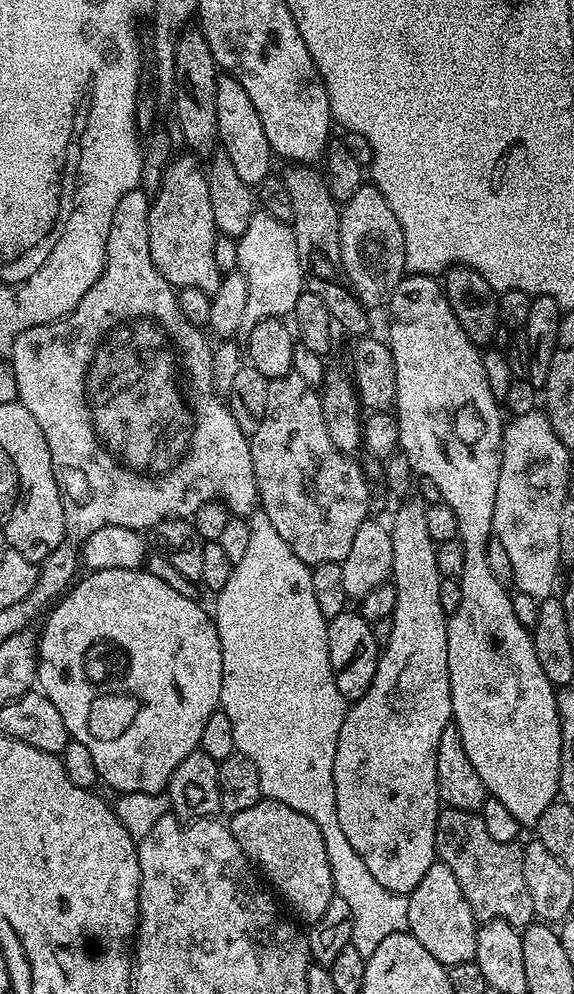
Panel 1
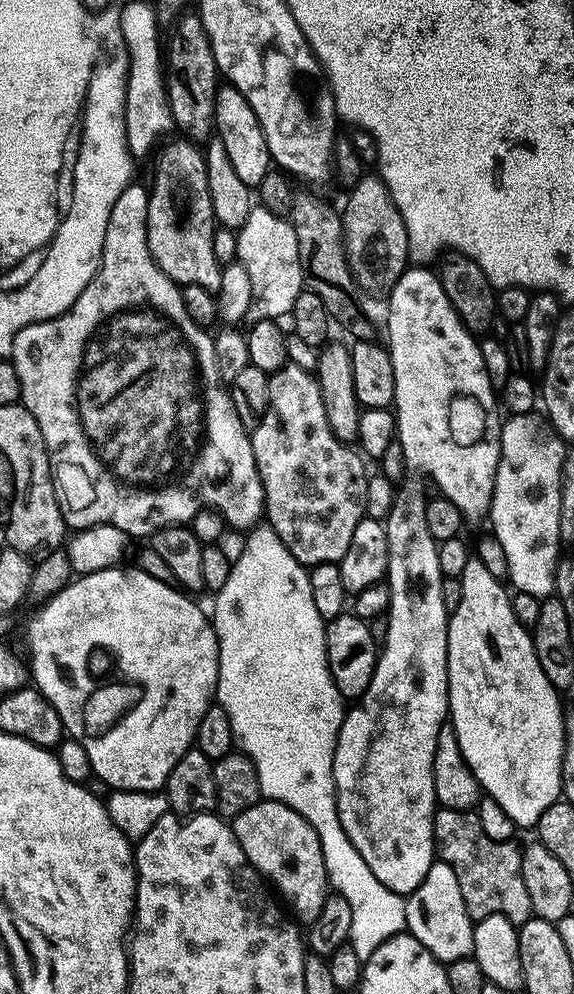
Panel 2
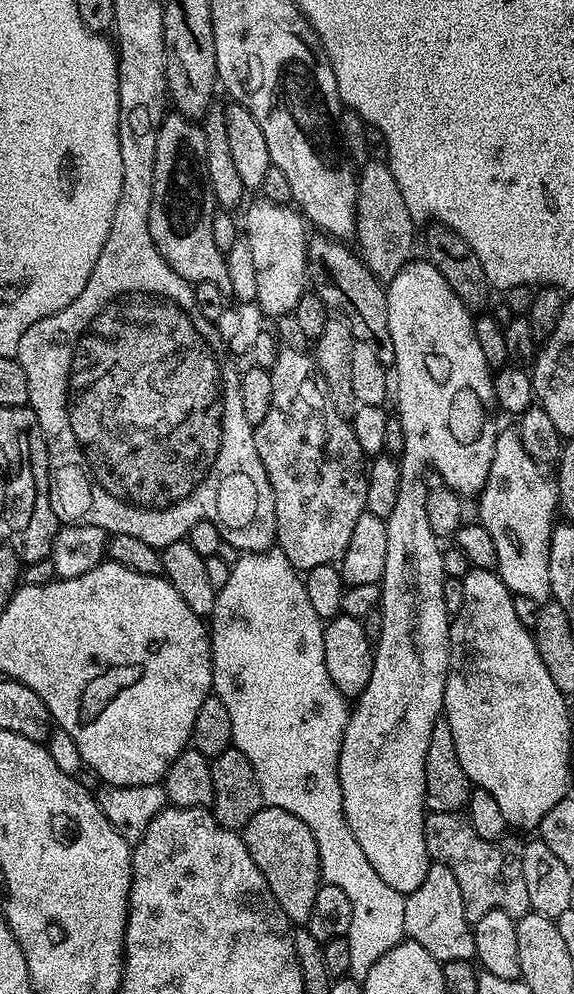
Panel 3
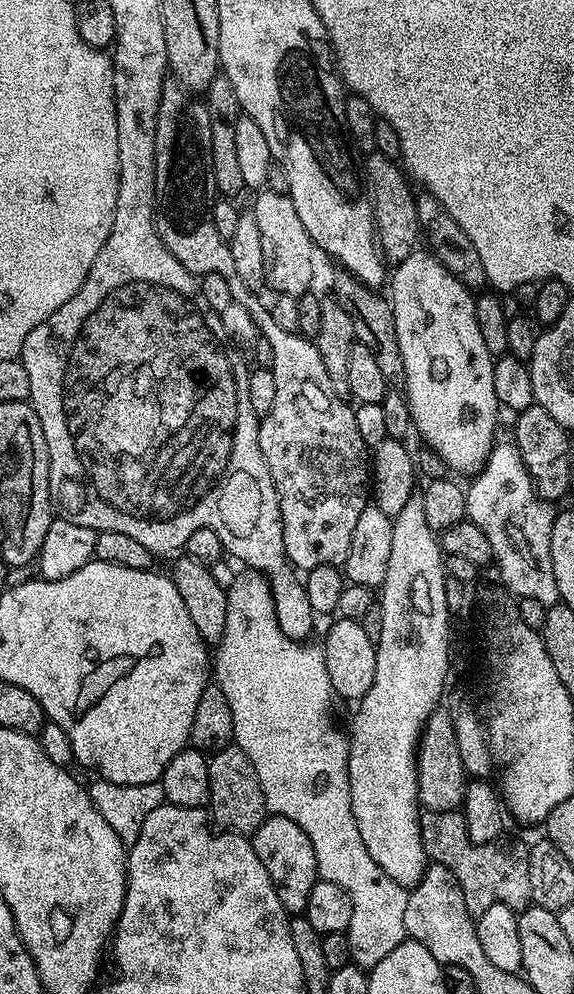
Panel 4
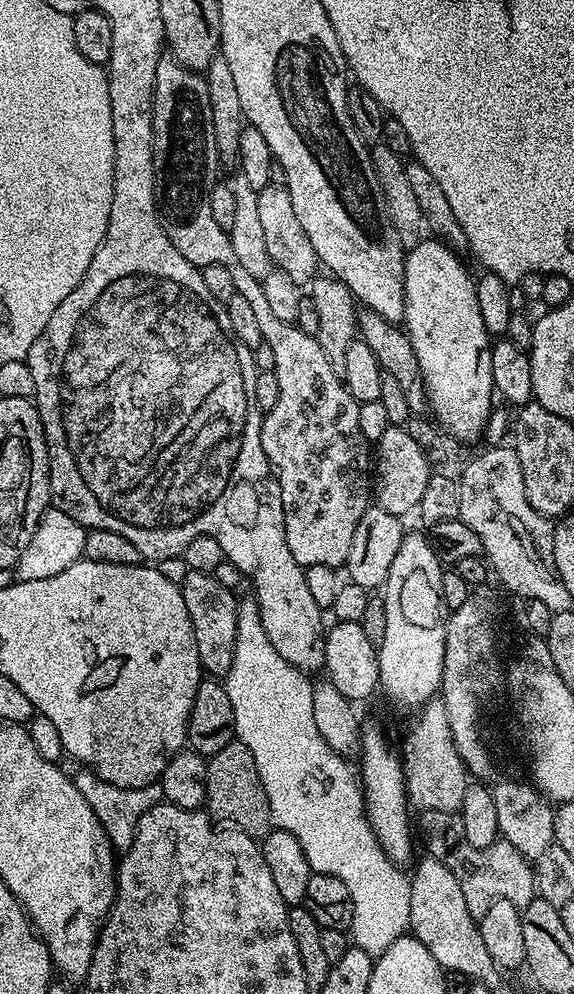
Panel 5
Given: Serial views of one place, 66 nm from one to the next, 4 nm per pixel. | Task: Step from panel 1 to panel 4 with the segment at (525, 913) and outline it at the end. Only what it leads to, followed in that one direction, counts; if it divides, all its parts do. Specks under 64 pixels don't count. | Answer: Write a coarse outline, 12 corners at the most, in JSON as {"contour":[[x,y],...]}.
{"contour":[[421,811],[431,863],[474,918],[532,904],[529,845],[470,842],[463,811]]}

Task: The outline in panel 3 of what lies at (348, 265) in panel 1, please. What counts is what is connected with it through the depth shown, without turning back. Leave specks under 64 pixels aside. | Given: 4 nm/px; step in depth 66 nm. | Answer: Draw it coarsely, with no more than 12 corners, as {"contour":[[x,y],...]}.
{"contour":[[383,159],[358,172],[354,241],[377,280],[413,259],[417,221]]}

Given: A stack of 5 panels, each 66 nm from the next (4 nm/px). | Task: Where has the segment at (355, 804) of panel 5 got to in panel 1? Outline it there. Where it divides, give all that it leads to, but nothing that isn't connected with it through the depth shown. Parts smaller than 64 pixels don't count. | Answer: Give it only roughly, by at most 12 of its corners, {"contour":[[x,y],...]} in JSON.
{"contour":[[252,512],[215,597],[219,707],[322,830],[366,958],[408,928],[338,823],[346,701],[312,568]]}

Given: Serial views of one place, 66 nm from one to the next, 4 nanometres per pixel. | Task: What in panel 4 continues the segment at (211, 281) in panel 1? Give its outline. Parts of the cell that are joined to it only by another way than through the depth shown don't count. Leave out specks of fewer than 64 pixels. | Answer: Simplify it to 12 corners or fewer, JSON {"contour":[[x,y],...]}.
{"contour":[[165,83],[156,229],[192,275],[246,289],[214,230],[210,114]]}

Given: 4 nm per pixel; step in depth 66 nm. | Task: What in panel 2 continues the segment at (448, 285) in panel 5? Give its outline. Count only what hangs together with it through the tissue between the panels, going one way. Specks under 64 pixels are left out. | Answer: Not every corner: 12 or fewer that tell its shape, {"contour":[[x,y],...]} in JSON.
{"contour":[[439,275],[386,296],[407,466],[489,515],[502,415]]}

